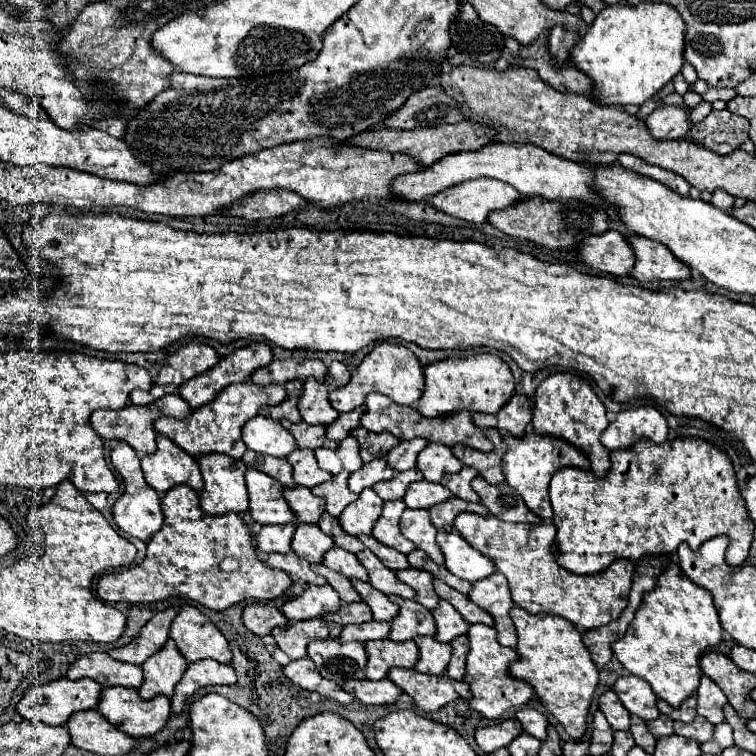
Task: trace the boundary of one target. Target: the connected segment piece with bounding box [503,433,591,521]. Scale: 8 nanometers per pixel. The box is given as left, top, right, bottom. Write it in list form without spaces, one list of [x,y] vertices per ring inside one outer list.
[[[527,433],[525,437],[517,439],[513,435],[505,435],[505,441],[509,445],[507,453],[503,455],[503,473],[507,483],[523,497],[527,507],[539,515],[541,519],[549,521],[553,519],[553,507],[549,501],[549,481],[559,471],[561,467],[573,465],[573,467],[591,467],[591,461],[587,455],[583,455],[577,447],[571,443],[553,437],[553,435],[537,435],[537,433]]]

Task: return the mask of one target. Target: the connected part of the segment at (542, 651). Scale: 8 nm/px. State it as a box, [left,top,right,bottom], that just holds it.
[509,605,599,739]

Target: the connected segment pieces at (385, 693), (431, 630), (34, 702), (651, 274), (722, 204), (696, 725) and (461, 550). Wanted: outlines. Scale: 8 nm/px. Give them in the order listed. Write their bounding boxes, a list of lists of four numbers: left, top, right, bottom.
[[351,679,403,705],[389,595,437,641],[17,677,101,725],[629,235,691,281],[711,189,735,211],[675,717,713,743],[437,531,495,583]]

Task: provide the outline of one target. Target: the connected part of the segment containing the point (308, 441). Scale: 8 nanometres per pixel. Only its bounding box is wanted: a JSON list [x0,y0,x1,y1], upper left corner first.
[281,419,337,449]

